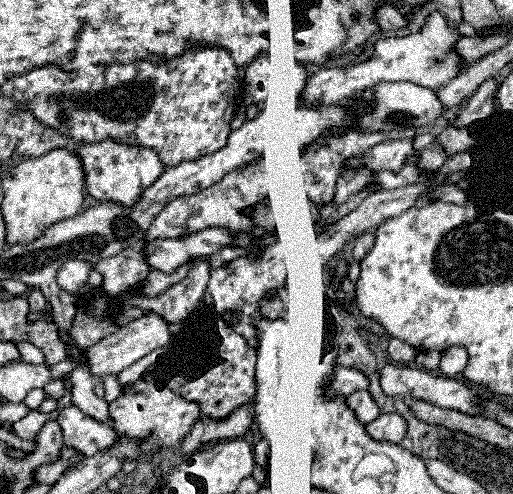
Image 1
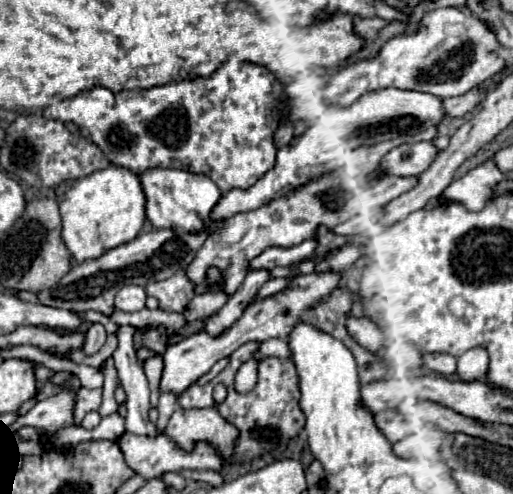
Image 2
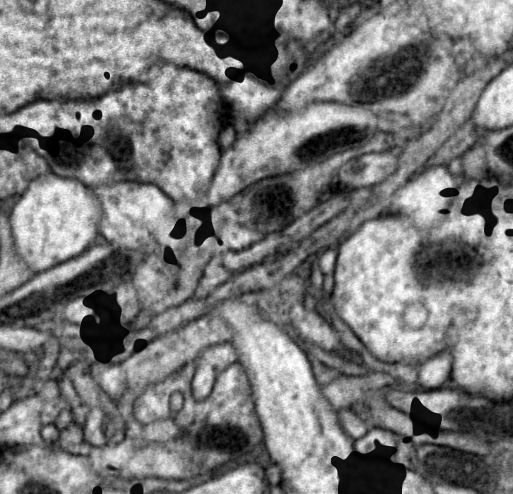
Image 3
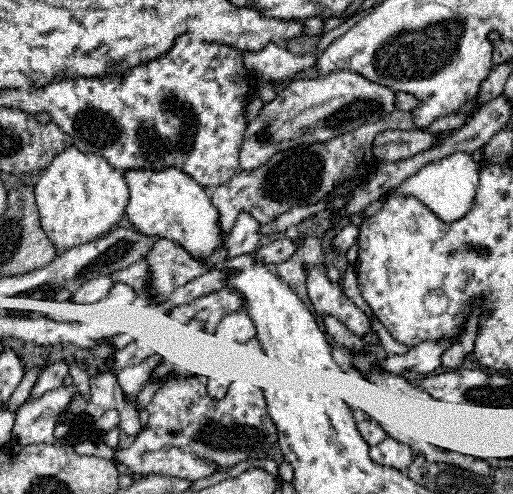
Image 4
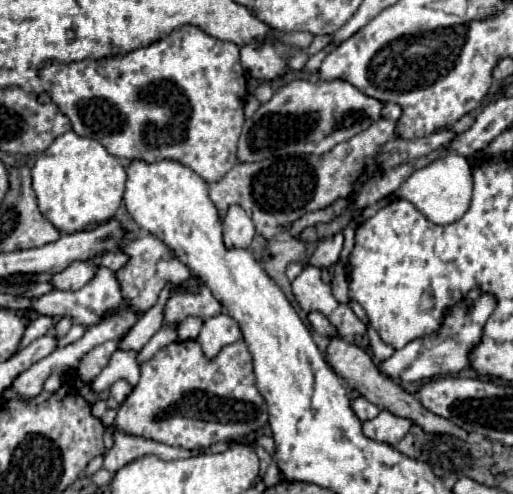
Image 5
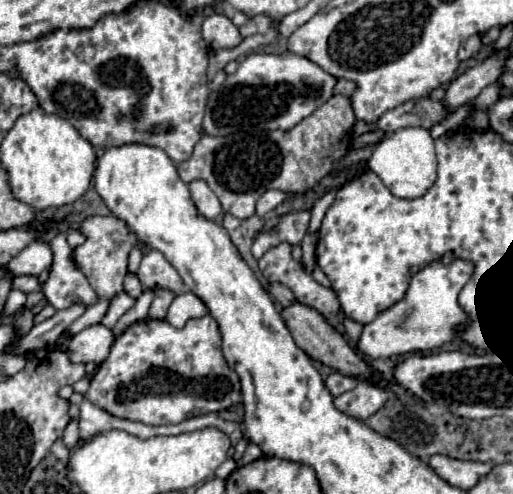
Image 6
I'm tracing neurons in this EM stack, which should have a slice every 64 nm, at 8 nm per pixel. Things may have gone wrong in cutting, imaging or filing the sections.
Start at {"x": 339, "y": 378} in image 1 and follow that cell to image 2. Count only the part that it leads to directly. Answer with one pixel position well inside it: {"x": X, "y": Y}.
{"x": 382, "y": 395}

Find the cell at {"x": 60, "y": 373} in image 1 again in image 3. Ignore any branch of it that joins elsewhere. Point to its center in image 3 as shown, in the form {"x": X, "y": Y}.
{"x": 50, "y": 411}

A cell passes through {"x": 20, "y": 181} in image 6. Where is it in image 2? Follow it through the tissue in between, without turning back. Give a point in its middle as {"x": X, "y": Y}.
{"x": 106, "y": 209}

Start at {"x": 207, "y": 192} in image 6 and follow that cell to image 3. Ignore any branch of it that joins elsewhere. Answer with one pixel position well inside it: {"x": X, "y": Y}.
{"x": 215, "y": 276}

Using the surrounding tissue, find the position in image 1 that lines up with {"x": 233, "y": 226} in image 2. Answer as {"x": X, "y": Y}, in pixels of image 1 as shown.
{"x": 180, "y": 204}

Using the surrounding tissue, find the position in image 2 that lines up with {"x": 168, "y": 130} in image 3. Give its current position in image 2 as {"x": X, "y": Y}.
{"x": 225, "y": 123}

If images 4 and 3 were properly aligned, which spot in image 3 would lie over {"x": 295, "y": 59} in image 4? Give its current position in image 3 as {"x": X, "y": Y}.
{"x": 267, "y": 89}

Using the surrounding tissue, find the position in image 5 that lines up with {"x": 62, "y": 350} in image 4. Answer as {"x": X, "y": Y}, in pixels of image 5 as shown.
{"x": 54, "y": 319}

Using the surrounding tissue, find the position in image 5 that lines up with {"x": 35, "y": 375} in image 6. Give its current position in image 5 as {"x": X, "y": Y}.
{"x": 65, "y": 395}

